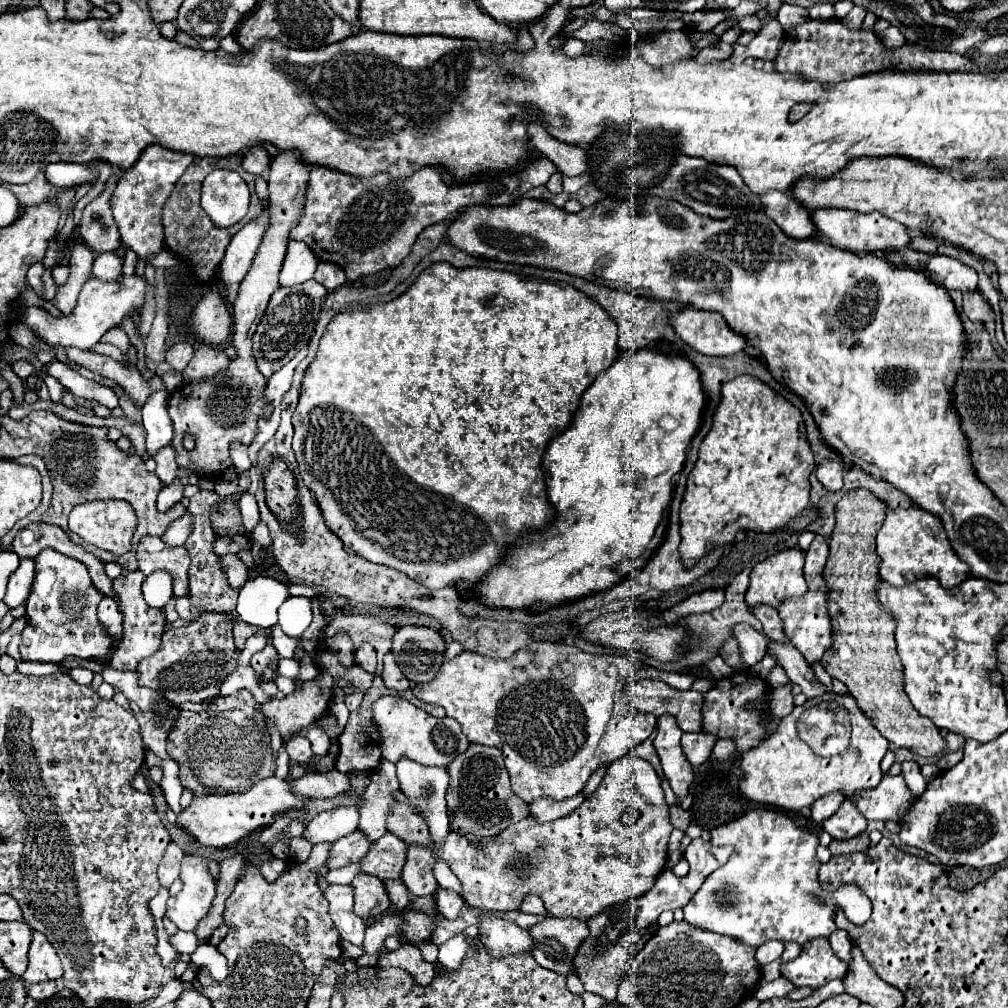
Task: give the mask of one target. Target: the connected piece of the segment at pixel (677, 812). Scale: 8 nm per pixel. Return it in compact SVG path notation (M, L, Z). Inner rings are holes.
M677 804L677 806L673 806L671 808L671 812L669 812L669 818L671 818L671 824L675 826L675 828L679 828L679 830L687 830L687 826L689 826L689 822L691 822L691 818L689 818L689 814Z

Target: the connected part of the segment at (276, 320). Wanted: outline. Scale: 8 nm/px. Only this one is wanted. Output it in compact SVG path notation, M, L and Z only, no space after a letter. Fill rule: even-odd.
M315 280L289 286L289 288L279 288L273 294L273 300L269 300L269 308L253 336L253 354L257 360L257 368L265 378L271 378L273 372L285 366L301 348L309 344L309 338L313 334L325 296L327 296L327 290L323 288L323 284Z

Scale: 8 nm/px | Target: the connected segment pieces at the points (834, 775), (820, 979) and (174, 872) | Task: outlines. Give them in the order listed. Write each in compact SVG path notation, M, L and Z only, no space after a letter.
M825 694L833 698L835 702L843 704L853 720L853 734L849 748L841 752L835 758L813 758L811 750L805 748L805 742L799 738L795 722L805 710L805 706L797 706L789 716L785 716L775 732L757 748L751 748L741 760L739 766L745 772L745 778L741 782L741 792L761 804L785 808L785 810L801 810L805 806L811 806L813 800L831 794L841 792L845 798L853 796L857 790L869 790L877 786L883 778L879 762L887 752L887 740L881 736L881 732L871 724L869 718L861 712L857 702L845 694Z
M827 938L805 942L801 954L781 964L781 976L793 986L809 986L813 990L825 986L835 978L845 978L847 962L839 960Z
M169 844L165 850L165 856L159 864L159 882L163 888L169 888L173 884L173 880L179 878L179 864L183 860L183 852L177 850L175 844Z

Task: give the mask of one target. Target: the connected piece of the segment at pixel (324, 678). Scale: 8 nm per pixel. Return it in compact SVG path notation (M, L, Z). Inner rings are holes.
M317 666L317 670L319 674L313 682L303 682L291 696L283 700L273 698L261 706L261 712L275 722L283 740L291 738L297 730L315 724L315 720L329 710L329 700L337 690L337 684L333 684L333 678L323 672L321 666Z

